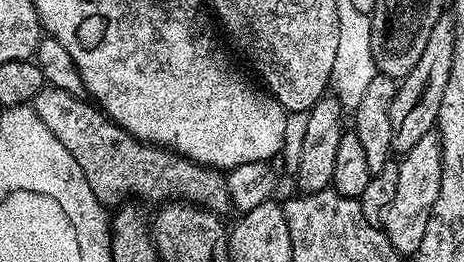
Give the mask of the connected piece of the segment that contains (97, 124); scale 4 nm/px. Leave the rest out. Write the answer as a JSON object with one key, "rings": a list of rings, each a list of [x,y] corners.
{"rings":[[[46,86],[39,90],[31,106],[35,114],[47,122],[47,130],[67,146],[71,158],[79,162],[79,170],[83,170],[87,186],[100,204],[120,206],[132,200],[150,200],[153,206],[157,206],[183,198],[184,203],[200,204],[218,214],[230,211],[229,181],[218,169],[196,164],[170,148],[136,140],[130,132],[110,120],[96,103],[67,94],[67,90]]]}

